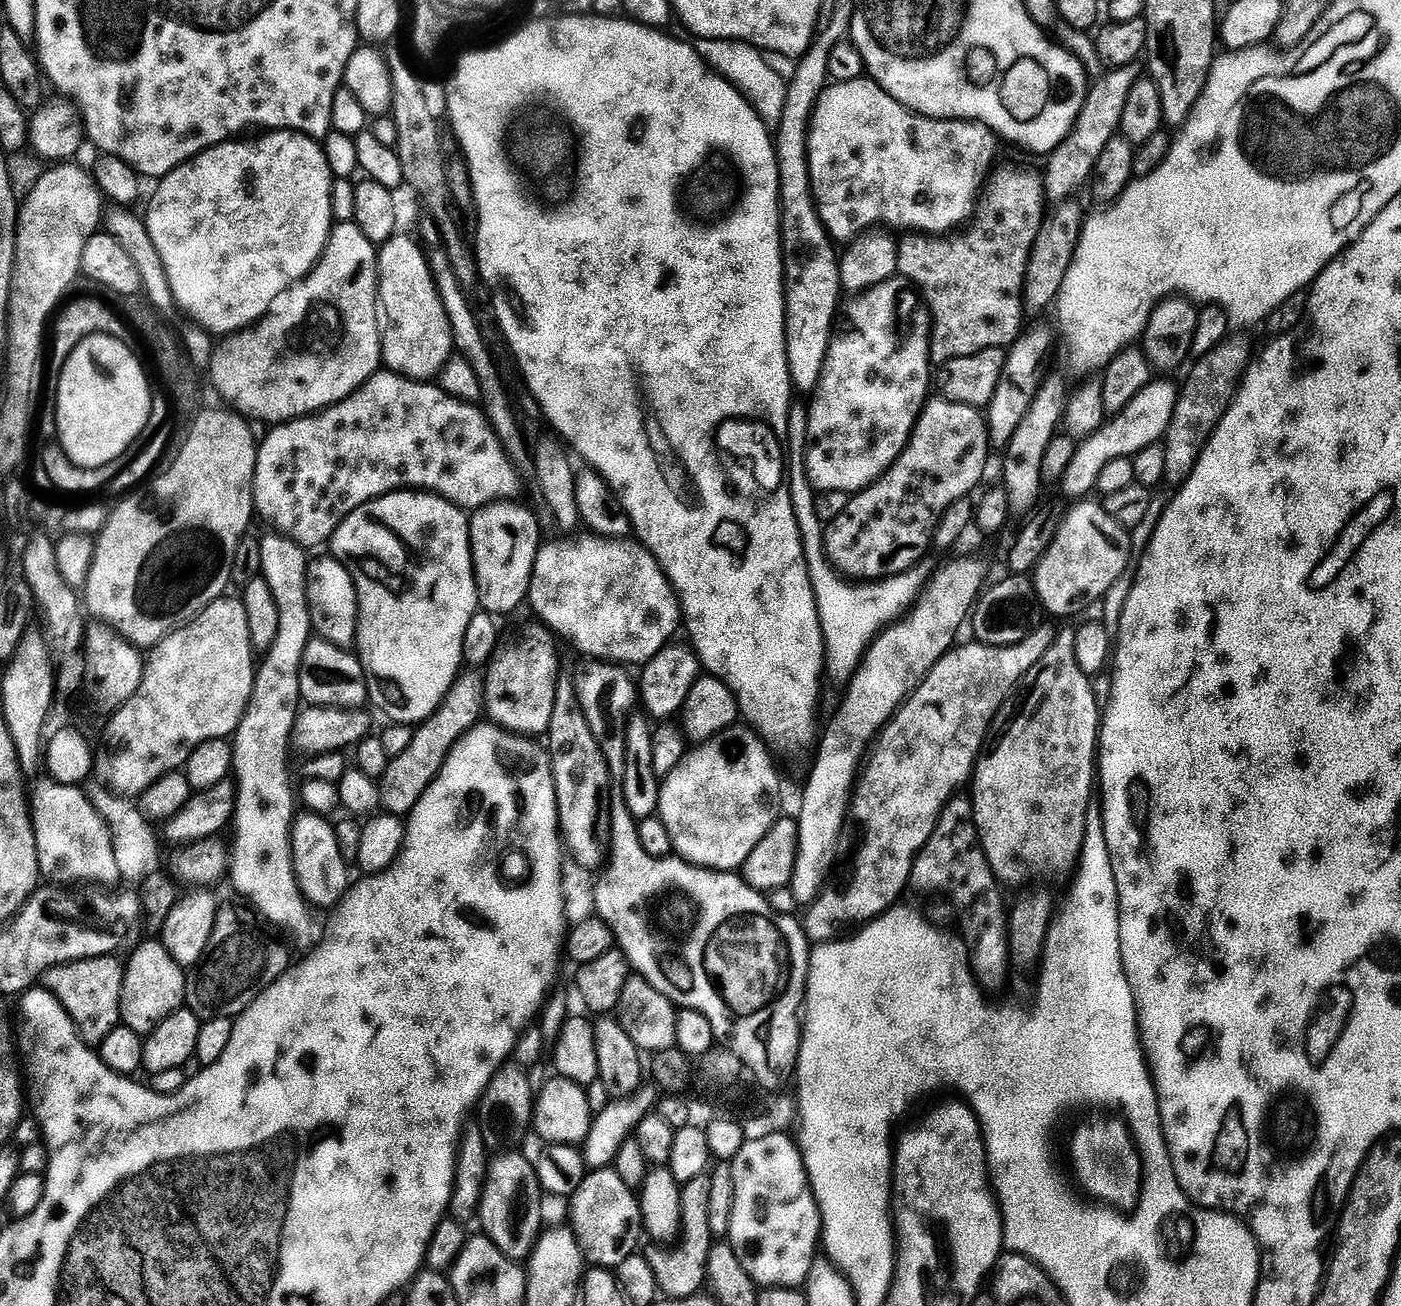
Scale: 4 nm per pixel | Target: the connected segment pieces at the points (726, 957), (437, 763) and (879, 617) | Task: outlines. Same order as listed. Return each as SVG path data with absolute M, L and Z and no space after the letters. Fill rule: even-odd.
M589 659L588 664L584 664L576 672L576 680L574 679L574 687L576 689L576 700L580 703L582 714L586 714L586 722L590 722L590 731L594 733L594 738L598 742L598 750L602 750L602 758L606 758L606 766L610 774L610 818L612 819L612 838L610 841L610 855L606 860L606 867L603 869L602 875L604 877L595 881L596 894L596 912L612 927L612 933L616 936L616 942L620 951L626 954L628 963L632 965L633 969L639 975L644 976L650 982L650 986L654 986L662 993L667 1000L671 1000L676 1005L677 1009L683 1010L689 1008L690 1010L698 1010L698 1014L706 1014L706 1018L710 1018L710 1026L714 1026L714 1034L717 1041L726 1042L730 1049L731 1055L737 1056L740 1059L741 1065L746 1063L746 1040L748 1040L748 1030L734 1030L728 1039L728 1016L726 1016L726 1008L720 1002L726 994L726 982L730 978L730 972L736 968L738 962L734 962L734 958L742 958L748 946L742 946L742 934L746 934L748 940L748 932L742 930L752 930L752 918L754 916L762 916L766 922L776 920L776 912L768 905L767 899L761 893L754 891L745 881L732 872L717 872L711 868L698 868L694 864L688 863L683 858L669 858L667 860L655 860L650 858L650 854L646 854L646 850L642 850L642 842L638 842L638 830L636 829L637 820L630 814L630 810L626 806L626 798L624 797L624 775L626 774L626 734L628 733L628 721L634 715L634 709L638 704L638 684L631 676L627 667L621 666L619 663L611 663L607 660Z
M461 675L446 694L437 712L413 731L416 733L413 734L412 741L397 756L395 753L389 759L388 769L378 781L379 803L383 811L401 818L407 817L440 775L448 751L460 741L460 737L469 735L472 729L481 723L485 712L484 685L481 677Z
M790 448L789 480L791 482L792 505L798 522L800 537L803 540L804 559L811 574L811 586L815 592L819 622L823 630L825 673L840 686L852 678L860 667L869 645L887 627L910 609L908 592L917 592L916 584L910 584L904 572L904 580L898 575L885 577L881 581L863 584L849 584L832 568L824 552L825 523L821 522L815 508L816 492L808 480L804 464L805 449Z

